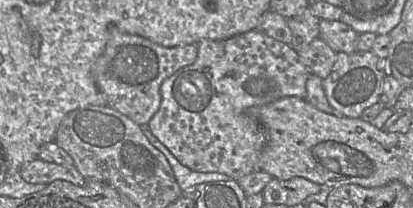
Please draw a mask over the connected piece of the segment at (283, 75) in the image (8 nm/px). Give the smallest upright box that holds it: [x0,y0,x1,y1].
[148,29,310,181]

